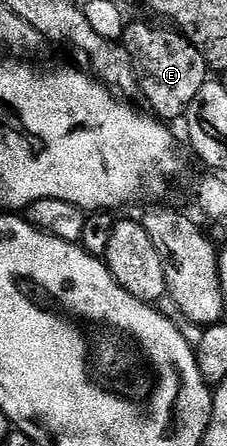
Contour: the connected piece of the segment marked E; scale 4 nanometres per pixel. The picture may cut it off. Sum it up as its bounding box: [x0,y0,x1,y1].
[121,23,209,122]

